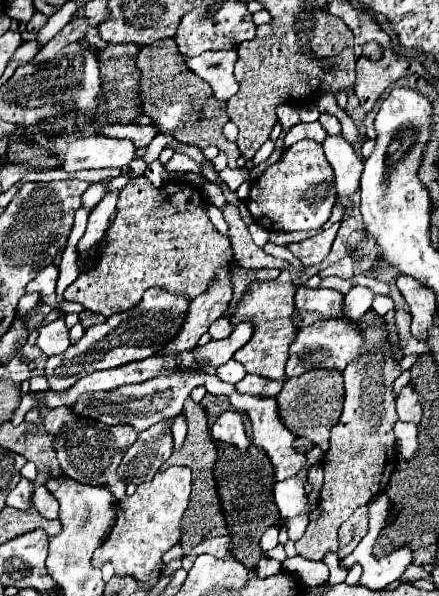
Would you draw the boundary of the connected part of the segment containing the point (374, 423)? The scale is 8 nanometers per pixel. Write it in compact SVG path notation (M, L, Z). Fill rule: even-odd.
M372 308L358 320L352 320L354 324L362 326L364 334L364 346L360 350L360 356L356 362L350 362L344 370L344 388L346 388L346 400L344 400L344 412L340 422L330 432L330 450L326 452L324 460L324 486L320 490L320 518L312 520L304 532L304 536L296 542L296 552L308 560L324 560L328 552L338 552L338 528L350 514L362 506L368 504L374 496L383 492L390 481L396 468L396 436L394 436L394 424L398 422L396 414L396 396L392 392L394 380L402 374L400 362L392 356L392 344L388 340L386 324L380 324L384 316L376 314Z

